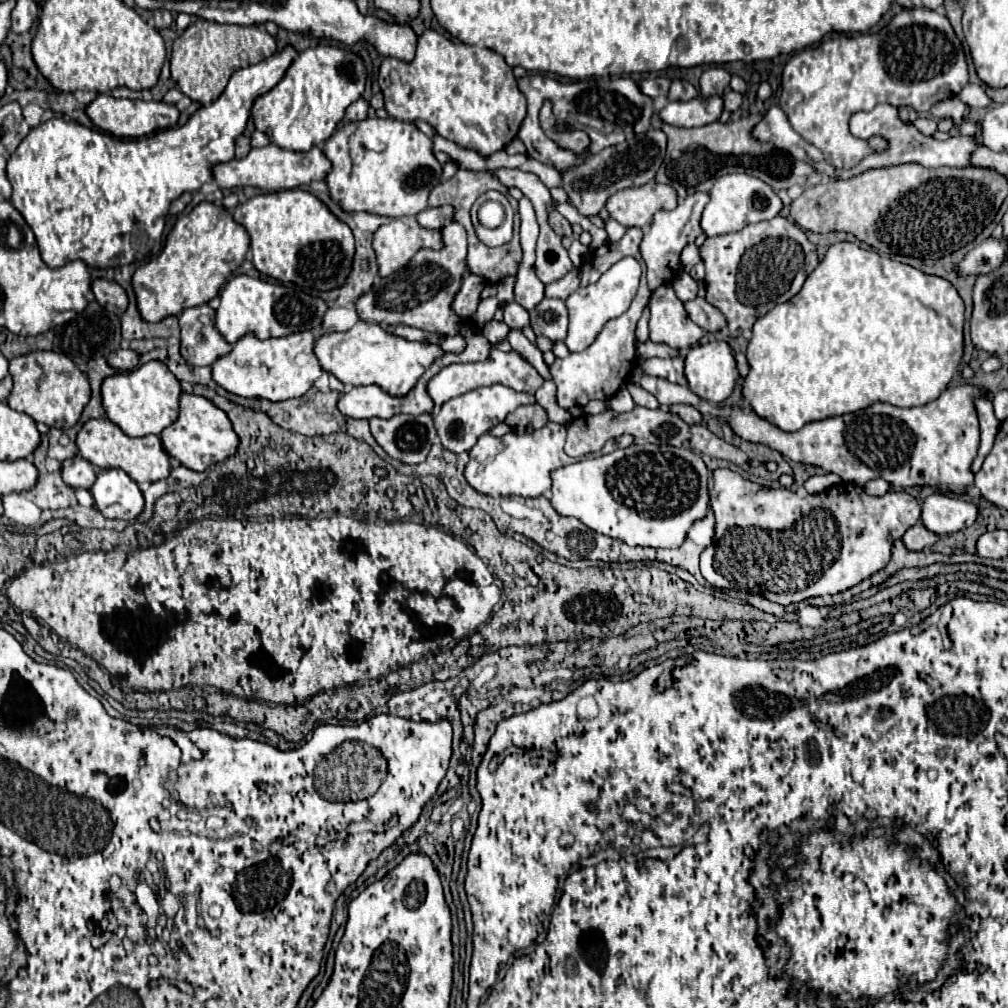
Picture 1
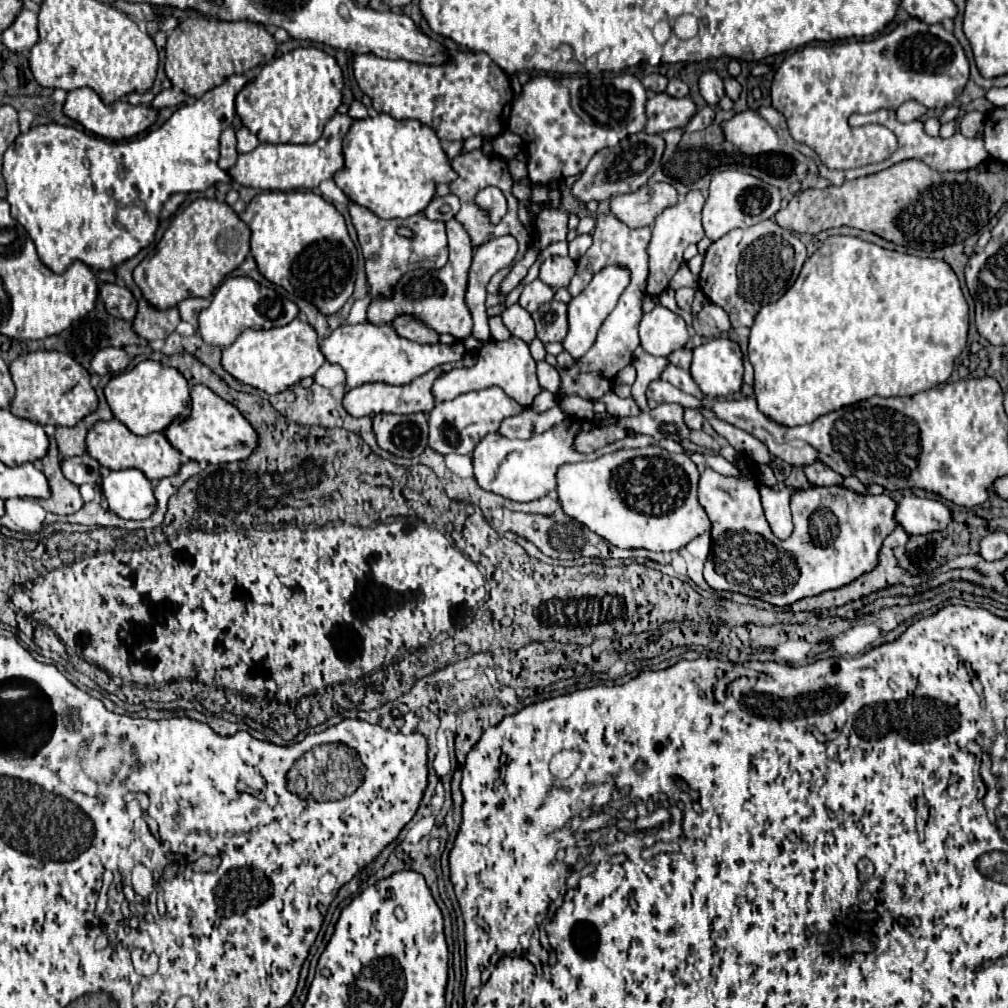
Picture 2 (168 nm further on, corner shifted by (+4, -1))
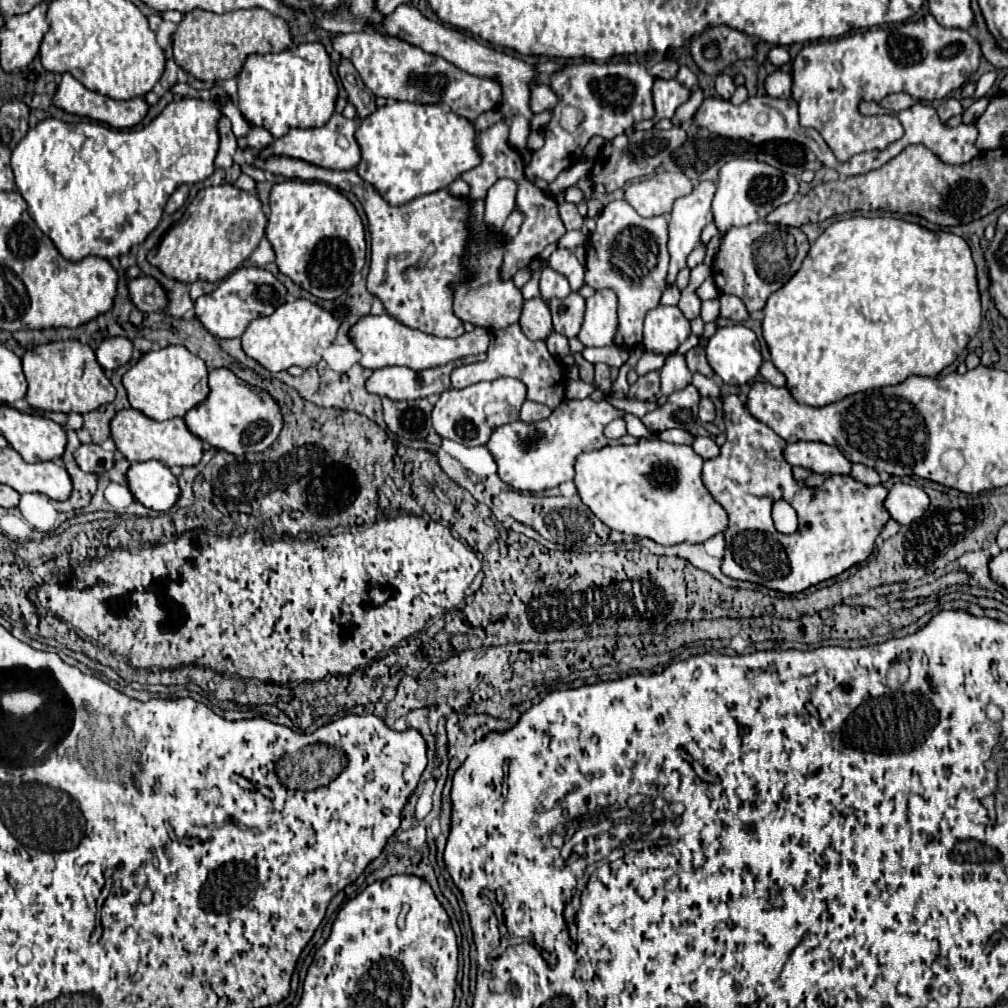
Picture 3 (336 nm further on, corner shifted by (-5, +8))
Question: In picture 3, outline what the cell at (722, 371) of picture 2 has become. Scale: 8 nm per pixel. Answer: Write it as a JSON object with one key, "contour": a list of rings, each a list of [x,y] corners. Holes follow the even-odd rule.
{"contour":[[[727,325],[717,329],[717,333],[707,341],[705,351],[713,373],[727,385],[745,385],[757,375],[759,365],[763,361],[757,335],[745,325]]]}

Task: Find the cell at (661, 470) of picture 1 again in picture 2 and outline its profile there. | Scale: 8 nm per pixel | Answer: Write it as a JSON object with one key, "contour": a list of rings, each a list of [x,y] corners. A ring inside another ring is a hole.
{"contour":[[[660,446],[618,450],[590,462],[564,464],[558,470],[558,500],[568,516],[588,526],[594,534],[618,548],[646,548],[652,552],[672,552],[686,546],[696,536],[712,528],[704,508],[698,504],[698,468],[686,454],[672,454]]]}

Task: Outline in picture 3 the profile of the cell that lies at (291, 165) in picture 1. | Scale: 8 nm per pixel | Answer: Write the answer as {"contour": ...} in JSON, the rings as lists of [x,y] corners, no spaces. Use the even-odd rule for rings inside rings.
{"contour":[[[335,113],[323,127],[291,129],[287,135],[283,135],[283,137],[275,139],[271,145],[263,147],[259,151],[259,157],[267,159],[267,157],[283,155],[283,157],[291,157],[291,159],[301,159],[305,163],[311,163],[311,165],[317,165],[323,169],[333,169],[333,171],[355,169],[361,159],[359,145],[355,141],[355,129],[357,129],[357,123],[353,119],[347,119],[341,113]]]}

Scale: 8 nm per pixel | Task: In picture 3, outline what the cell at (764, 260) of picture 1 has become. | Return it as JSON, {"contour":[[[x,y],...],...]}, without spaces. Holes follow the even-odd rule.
{"contour":[[[755,221],[745,227],[731,227],[723,235],[721,247],[715,255],[711,275],[721,293],[739,297],[747,311],[759,311],[765,307],[769,295],[779,291],[791,279],[791,265],[801,265],[809,251],[807,235],[797,227]]]}

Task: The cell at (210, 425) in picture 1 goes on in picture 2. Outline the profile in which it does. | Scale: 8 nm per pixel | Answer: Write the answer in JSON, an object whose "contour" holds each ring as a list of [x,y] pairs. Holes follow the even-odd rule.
{"contour":[[[208,386],[192,388],[192,412],[186,420],[176,420],[166,428],[166,438],[170,444],[188,460],[208,462],[208,464],[224,464],[246,460],[258,446],[258,434],[252,424],[240,414],[240,410],[214,394]]]}

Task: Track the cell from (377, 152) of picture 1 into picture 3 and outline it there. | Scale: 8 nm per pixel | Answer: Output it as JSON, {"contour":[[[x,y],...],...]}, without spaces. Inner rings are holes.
{"contour":[[[387,101],[387,105],[379,107],[367,119],[361,121],[361,125],[357,127],[355,139],[361,147],[361,163],[357,165],[355,171],[359,173],[363,181],[371,183],[389,205],[405,205],[421,195],[429,195],[439,189],[445,189],[465,171],[481,163],[481,157],[475,147],[473,123],[469,123],[463,117],[457,117],[453,111],[447,111],[441,105]]]}

